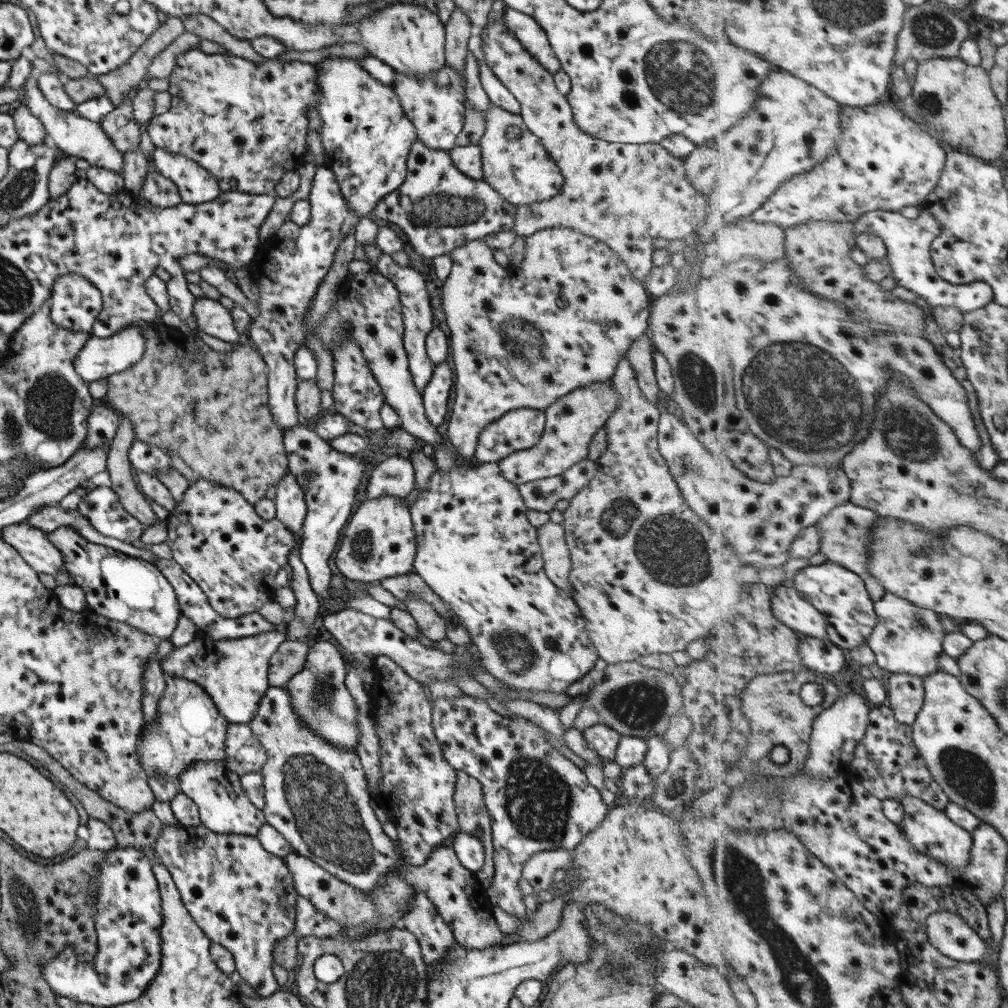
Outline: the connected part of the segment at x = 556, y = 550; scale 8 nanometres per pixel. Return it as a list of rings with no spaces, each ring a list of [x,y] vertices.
[[[548,522],[538,528],[538,538],[543,550],[544,573],[557,587],[569,595],[574,594],[574,586],[568,581],[572,560],[563,526]]]

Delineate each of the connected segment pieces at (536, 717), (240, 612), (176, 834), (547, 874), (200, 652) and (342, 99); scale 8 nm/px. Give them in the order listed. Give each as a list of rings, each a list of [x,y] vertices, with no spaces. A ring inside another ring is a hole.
[[[523,698],[518,700],[510,699],[508,702],[502,702],[502,704],[513,715],[520,715],[528,719],[542,727],[546,732],[553,734],[562,745],[566,745],[562,737],[566,729],[559,719],[559,710],[553,710],[548,705],[543,706]]]
[[[200,479],[186,490],[184,499],[177,502],[176,507],[170,511],[168,518],[168,531],[169,536],[165,543],[172,549],[173,561],[181,566],[182,569],[186,571],[186,574],[196,581],[196,584],[204,591],[206,594],[208,602],[212,605],[213,610],[220,616],[224,618],[239,618],[245,616],[246,614],[256,613],[260,611],[260,606],[264,606],[266,602],[270,600],[275,600],[275,594],[279,587],[276,586],[276,574],[278,570],[283,567],[287,567],[287,559],[293,548],[300,544],[296,536],[284,526],[280,520],[272,518],[272,520],[263,520],[255,512],[255,506],[251,502],[246,501],[236,490],[232,488],[227,488],[224,486],[219,486],[219,484],[214,484],[208,480]]]
[[[163,825],[153,847],[155,855],[170,871],[182,902],[196,924],[213,943],[226,947],[232,953],[235,971],[256,991],[258,999],[272,997],[279,991],[273,974],[274,945],[294,932],[299,896],[284,858],[264,850],[256,835],[216,834],[204,826]]]
[[[567,849],[540,851],[526,861],[522,877],[529,881],[536,891],[551,890],[554,872],[569,868],[571,862],[572,856]]]
[[[281,627],[234,639],[214,639],[206,633],[199,633],[192,642],[174,647],[160,660],[161,668],[163,674],[186,678],[202,686],[229,723],[250,724],[252,715],[260,705],[260,699],[269,687],[267,672],[272,655],[286,640],[285,630]]]
[[[328,55],[317,64],[318,112],[322,119],[321,144],[324,150],[324,167],[332,169],[340,185],[340,191],[352,211],[362,218],[373,212],[376,203],[394,192],[405,181],[408,174],[408,154],[417,142],[416,127],[406,117],[398,94],[387,84],[376,81],[352,57]]]

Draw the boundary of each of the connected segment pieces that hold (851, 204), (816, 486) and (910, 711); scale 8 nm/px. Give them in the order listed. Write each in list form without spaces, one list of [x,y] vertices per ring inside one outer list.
[[[893,96],[880,100],[871,107],[854,108],[845,105],[842,107],[844,107],[842,127],[845,134],[839,150],[828,156],[826,162],[818,164],[812,172],[798,174],[781,185],[763,208],[755,212],[756,221],[775,223],[785,229],[808,224],[812,220],[857,222],[865,213],[872,211],[901,212],[910,206],[920,206],[939,188],[950,151],[934,132],[929,132],[905,116],[896,106]]]
[[[662,406],[658,423],[660,454],[678,483],[688,506],[712,526],[714,533],[728,534],[743,564],[758,568],[779,567],[792,560],[793,548],[804,529],[818,524],[852,496],[852,480],[842,468],[798,466],[792,477],[762,483],[749,478],[726,454],[710,453],[695,434]]]
[[[893,673],[892,676],[888,704],[900,722],[914,725],[926,702],[925,677],[908,673]]]

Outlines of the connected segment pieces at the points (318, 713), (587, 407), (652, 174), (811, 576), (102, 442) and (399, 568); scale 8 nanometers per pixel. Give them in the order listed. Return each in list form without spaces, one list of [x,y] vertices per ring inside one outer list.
[[[329,641],[315,642],[302,670],[290,678],[284,687],[290,692],[290,702],[300,720],[312,730],[313,734],[326,740],[330,746],[338,746],[342,750],[350,750],[358,746],[358,705],[348,691],[345,683],[347,661],[344,653],[334,643]]]
[[[611,379],[577,388],[559,398],[545,410],[545,429],[540,442],[532,448],[516,451],[500,459],[500,462],[497,462],[500,473],[515,486],[564,473],[572,465],[587,458],[592,437],[605,426],[608,417],[616,411],[618,403],[620,396],[614,390],[614,382]]]
[[[503,18],[497,24],[488,20],[487,26],[478,34],[483,41],[485,62],[500,83],[521,104],[520,115],[527,130],[541,141],[542,147],[559,166],[564,179],[564,184],[556,196],[542,202],[516,206],[513,231],[526,238],[546,228],[564,227],[594,237],[607,244],[626,263],[632,277],[644,284],[653,266],[654,240],[658,236],[670,240],[684,238],[702,228],[708,210],[708,194],[700,193],[691,184],[691,178],[686,177],[686,162],[670,154],[670,151],[659,143],[610,143],[600,141],[579,130],[574,122],[574,114],[567,96],[562,96],[558,92],[553,75],[544,70],[516,38],[513,38]]]
[[[828,561],[800,570],[795,578],[795,587],[827,616],[829,640],[845,650],[869,644],[872,634],[879,626],[879,615],[875,599],[872,598],[863,575],[848,570],[848,567],[840,563]]]
[[[94,406],[88,417],[88,435],[80,448],[106,446],[110,449],[119,427],[118,420],[116,410],[106,406]]]
[[[395,497],[362,502],[356,514],[350,518],[334,558],[344,578],[358,584],[368,584],[414,572],[418,546],[409,506],[408,500]]]

